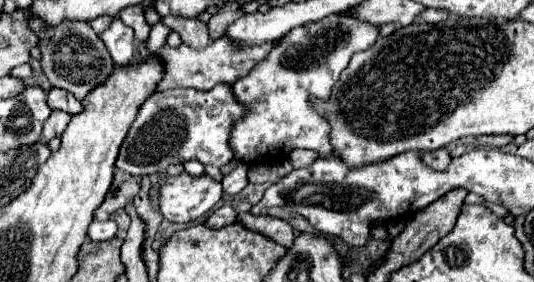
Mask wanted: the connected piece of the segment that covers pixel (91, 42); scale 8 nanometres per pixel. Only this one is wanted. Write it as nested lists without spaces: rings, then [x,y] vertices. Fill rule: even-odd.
[[[30,18],[29,27],[40,34],[40,50],[42,50],[42,68],[52,86],[70,92],[76,100],[84,100],[104,78],[110,76],[114,62],[104,48],[98,34],[90,28],[88,22],[62,22],[58,28],[44,28],[44,21]]]

